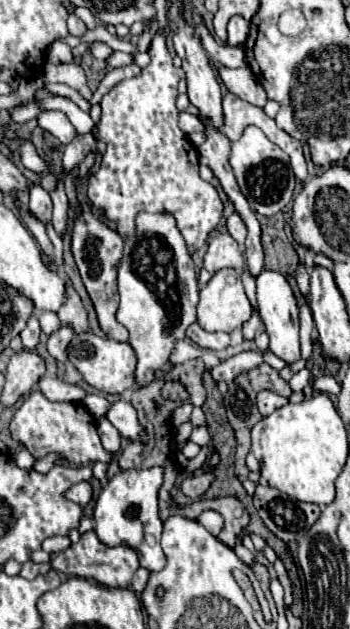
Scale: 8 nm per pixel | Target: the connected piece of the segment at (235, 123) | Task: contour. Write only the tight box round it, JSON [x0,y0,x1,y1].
[223,93,307,179]

